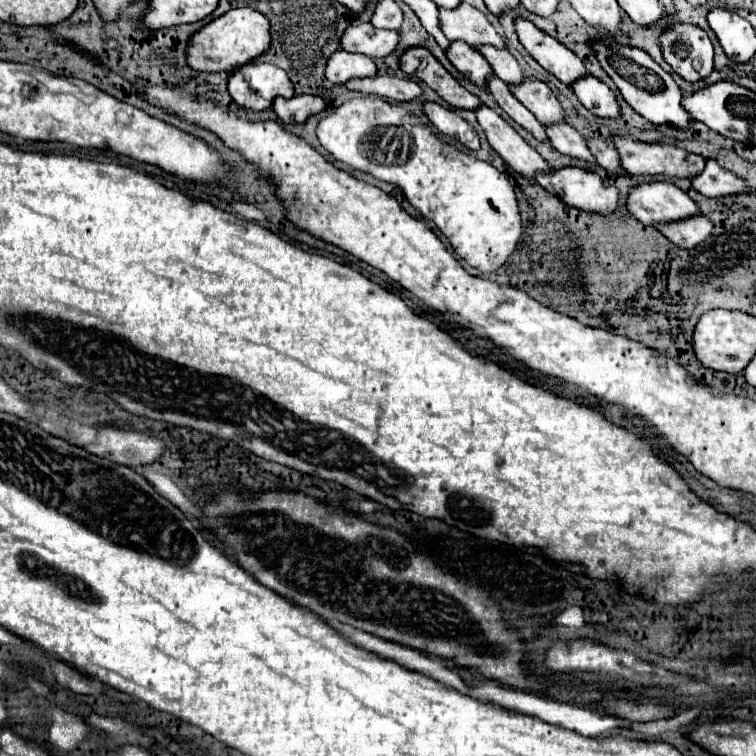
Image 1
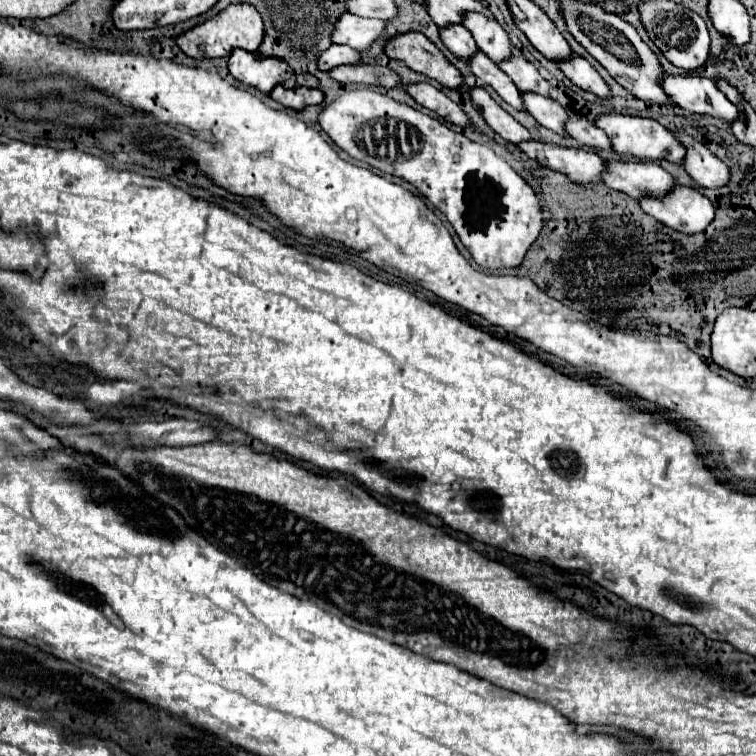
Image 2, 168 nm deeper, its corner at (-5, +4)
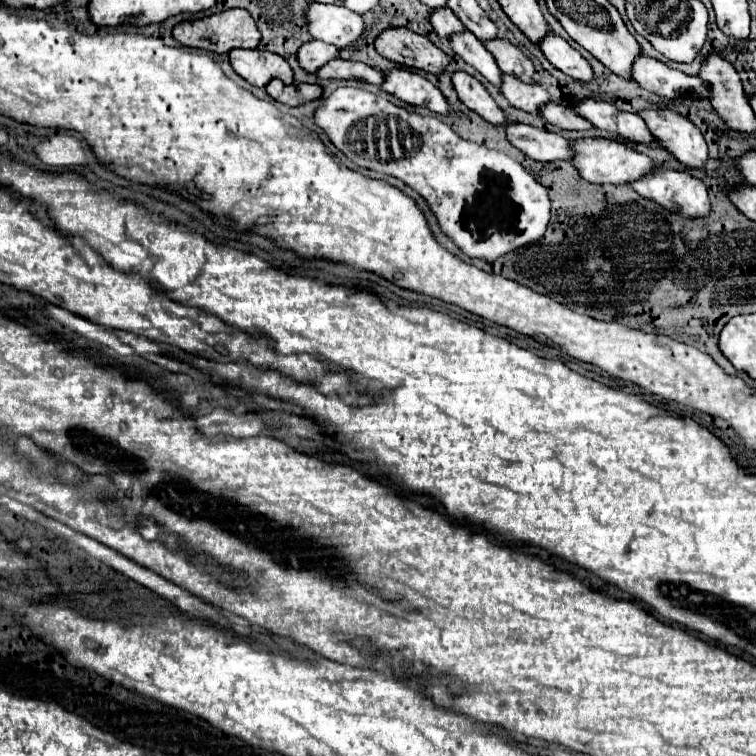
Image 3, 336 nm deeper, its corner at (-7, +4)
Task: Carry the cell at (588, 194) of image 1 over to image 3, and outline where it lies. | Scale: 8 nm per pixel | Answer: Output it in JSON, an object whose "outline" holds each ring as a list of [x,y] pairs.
{"outline":[[[507,123],[507,141],[523,151],[529,159],[547,163],[547,161],[569,161],[573,151],[569,149],[569,141],[557,133],[549,133],[545,129],[537,129],[525,123]]]}

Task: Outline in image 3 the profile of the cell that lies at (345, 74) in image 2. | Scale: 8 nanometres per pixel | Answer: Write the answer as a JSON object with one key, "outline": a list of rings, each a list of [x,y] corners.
{"outline":[[[333,59],[325,63],[317,73],[319,79],[359,79],[371,85],[381,85],[383,83],[383,73],[359,63],[359,61],[345,61],[345,59]]]}

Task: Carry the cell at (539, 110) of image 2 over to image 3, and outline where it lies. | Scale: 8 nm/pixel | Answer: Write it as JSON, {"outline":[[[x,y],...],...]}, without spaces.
{"outline":[[[501,75],[501,95],[517,109],[539,115],[539,107],[549,101],[549,93],[537,83],[523,83],[515,75]]]}

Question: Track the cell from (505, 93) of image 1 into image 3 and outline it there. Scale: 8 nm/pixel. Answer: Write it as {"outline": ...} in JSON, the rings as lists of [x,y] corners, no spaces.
{"outline":[[[471,31],[453,33],[449,37],[449,43],[451,43],[453,51],[461,59],[465,59],[465,63],[473,65],[489,83],[493,83],[495,87],[501,85],[501,69],[497,69],[493,55],[483,47],[483,43]]]}

